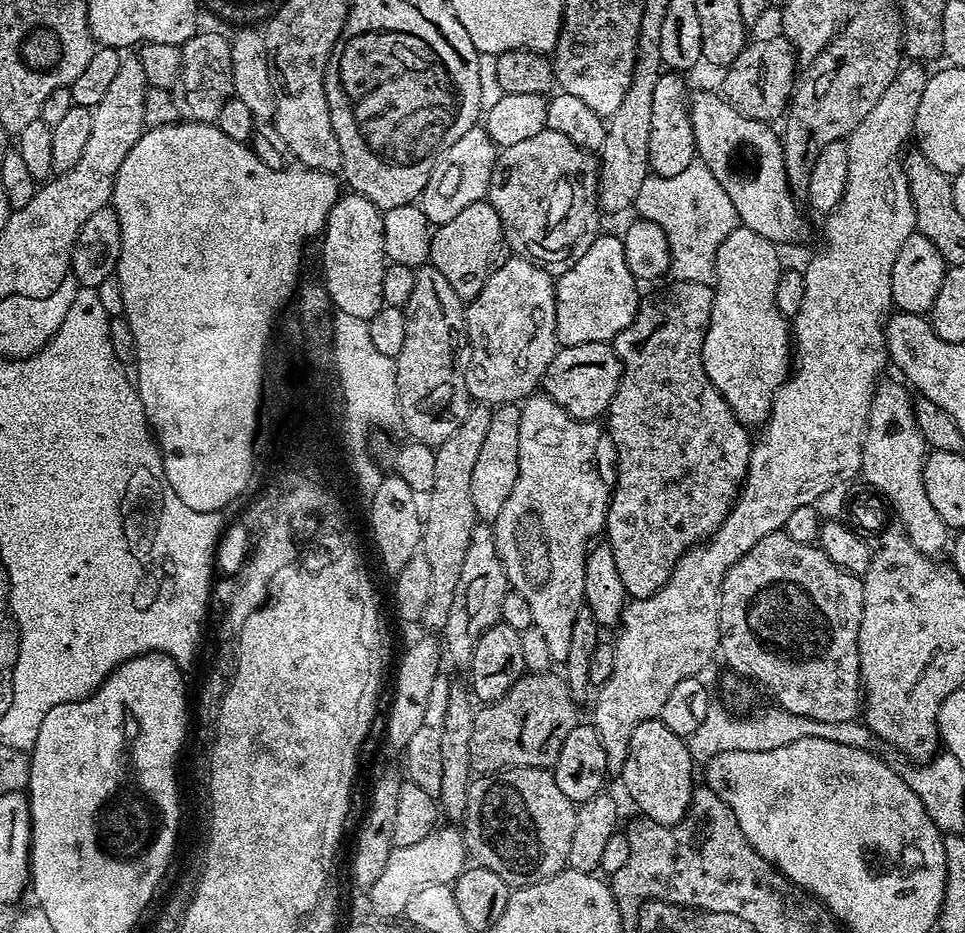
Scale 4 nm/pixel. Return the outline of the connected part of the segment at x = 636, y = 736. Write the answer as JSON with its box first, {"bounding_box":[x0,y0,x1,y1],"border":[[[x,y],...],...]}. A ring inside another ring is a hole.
{"bounding_box":[619,718,692,824],"border":[[[658,718],[642,722],[630,734],[624,768],[619,779],[624,779],[624,788],[630,799],[636,803],[641,817],[653,820],[656,824],[676,824],[683,820],[688,805],[692,802],[692,752],[685,737],[674,734]]]}

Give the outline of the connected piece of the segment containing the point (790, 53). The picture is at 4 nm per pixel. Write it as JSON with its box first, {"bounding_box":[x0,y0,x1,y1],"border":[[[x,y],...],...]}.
{"bounding_box":[722,34,798,122],"border":[[[776,34],[769,40],[755,40],[745,47],[742,54],[738,54],[735,62],[729,64],[723,73],[725,76],[722,95],[742,115],[755,120],[776,122],[776,119],[779,121],[787,113],[793,89],[797,86],[798,57],[792,49],[792,43],[785,40],[783,35]]]}

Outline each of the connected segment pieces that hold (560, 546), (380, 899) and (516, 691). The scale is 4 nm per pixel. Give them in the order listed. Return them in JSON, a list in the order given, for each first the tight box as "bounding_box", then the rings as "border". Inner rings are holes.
[{"bounding_box":[494,394,616,662],"border":[[[533,394],[523,401],[520,410],[520,425],[518,426],[518,482],[514,482],[514,490],[510,490],[510,498],[506,498],[506,502],[502,506],[502,514],[498,514],[498,518],[494,522],[494,535],[511,591],[522,594],[522,598],[526,598],[526,602],[530,602],[532,623],[538,630],[542,630],[542,638],[546,638],[546,646],[550,646],[553,661],[563,662],[570,654],[570,638],[573,637],[574,622],[585,607],[584,587],[590,559],[590,545],[597,539],[595,536],[599,532],[601,535],[605,531],[608,523],[608,502],[612,498],[615,483],[616,447],[612,445],[612,437],[599,423],[590,420],[576,420],[570,414],[566,414],[566,410],[562,406],[558,406],[546,394]]]},{"bounding_box":[370,826,469,917],"border":[[[438,826],[426,838],[410,846],[393,848],[390,858],[386,858],[386,866],[378,877],[378,882],[370,890],[373,906],[380,916],[403,917],[406,902],[419,894],[425,886],[453,885],[464,873],[469,863],[468,848],[464,845],[464,834],[459,827],[444,828]]]},{"bounding_box":[470,671,578,774],"border":[[[555,671],[528,672],[520,677],[514,686],[502,698],[493,704],[483,705],[474,718],[474,735],[470,737],[470,762],[476,774],[502,772],[506,768],[546,768],[551,769],[558,758],[558,750],[562,750],[562,742],[566,742],[566,734],[574,730],[578,723],[576,716],[577,701],[573,700],[568,683],[563,675]]]}]

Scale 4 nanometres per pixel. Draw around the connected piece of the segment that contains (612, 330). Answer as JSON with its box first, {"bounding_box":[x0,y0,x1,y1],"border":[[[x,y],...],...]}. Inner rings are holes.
{"bounding_box":[555,235,642,346],"border":[[[597,235],[596,241],[566,270],[561,276],[555,277],[556,285],[556,339],[563,346],[578,346],[582,342],[612,342],[616,336],[630,326],[640,308],[642,292],[639,292],[636,275],[626,266],[626,250],[624,241],[619,235]]]}

